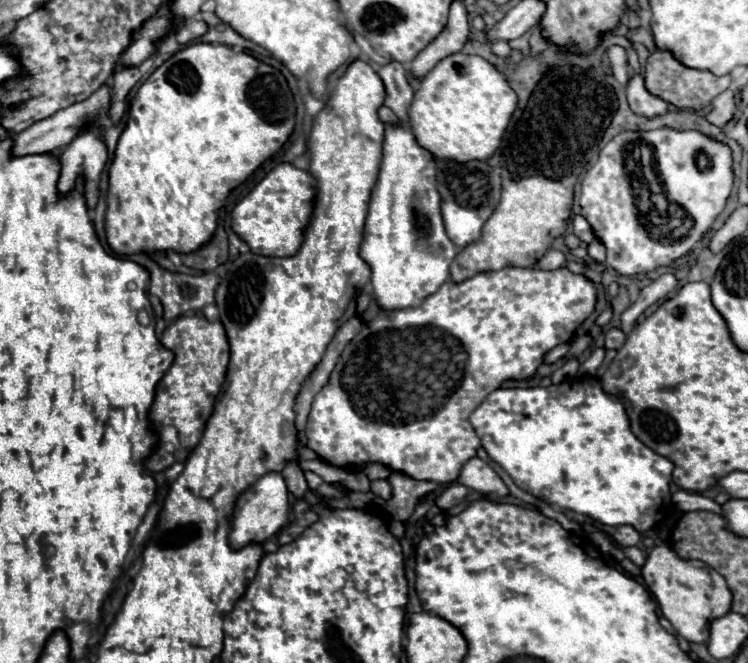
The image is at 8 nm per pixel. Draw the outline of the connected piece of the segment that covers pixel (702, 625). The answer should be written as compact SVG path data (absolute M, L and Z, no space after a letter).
M666 544L656 546L648 554L648 558L642 566L642 578L648 586L648 590L658 600L664 618L668 618L670 624L678 630L678 634L684 636L688 642L696 642L696 644L706 642L710 622L714 618L720 618L726 612L730 612L732 594L728 590L726 580L712 566L708 566L702 560L682 560Z

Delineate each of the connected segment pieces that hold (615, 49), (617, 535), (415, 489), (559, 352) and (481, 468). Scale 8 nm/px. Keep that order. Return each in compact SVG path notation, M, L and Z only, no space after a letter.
M612 46L608 50L608 58L610 58L610 66L612 66L612 72L614 72L614 78L626 86L628 80L630 80L630 66L628 66L628 60L626 60L626 50L620 48L620 46Z
M618 526L616 532L614 532L614 542L622 548L628 548L628 546L636 546L640 542L640 534L632 528L632 526Z
M392 472L388 476L388 482L392 486L392 498L388 500L386 514L392 516L392 520L400 520L400 522L406 522L412 516L414 506L424 494L438 490L434 482L418 482L400 472Z
M572 338L568 340L568 342L564 342L553 348L550 352L548 352L548 354L545 355L544 362L552 364L562 358L568 352L573 340L574 339Z
M472 458L464 464L458 482L482 494L496 494L496 496L508 494L508 486L500 478L500 474L480 458Z

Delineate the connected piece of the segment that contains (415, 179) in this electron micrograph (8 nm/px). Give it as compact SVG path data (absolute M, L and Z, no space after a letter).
M384 124L384 158L378 182L372 190L370 210L360 246L362 260L372 270L372 294L382 310L420 306L450 276L448 268L458 248L444 232L436 190L436 160L420 148L412 130L404 124Z

